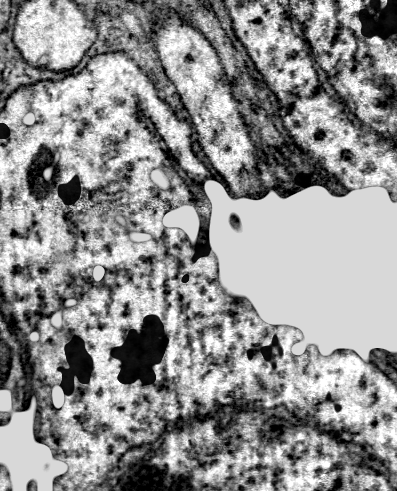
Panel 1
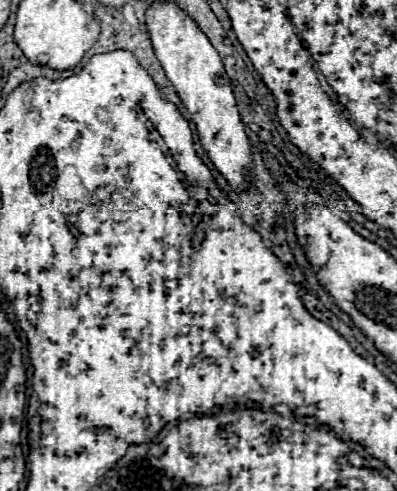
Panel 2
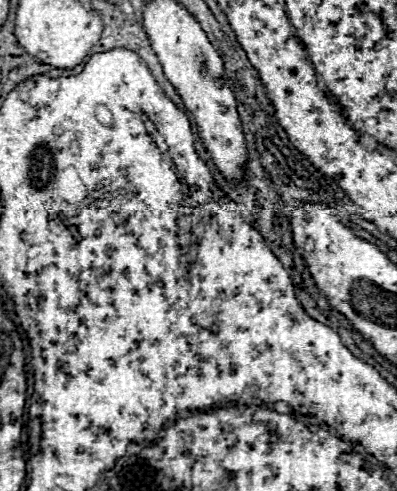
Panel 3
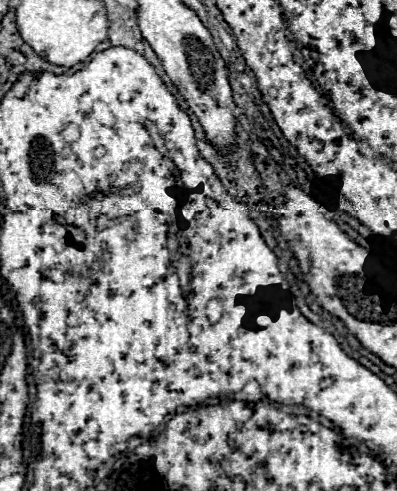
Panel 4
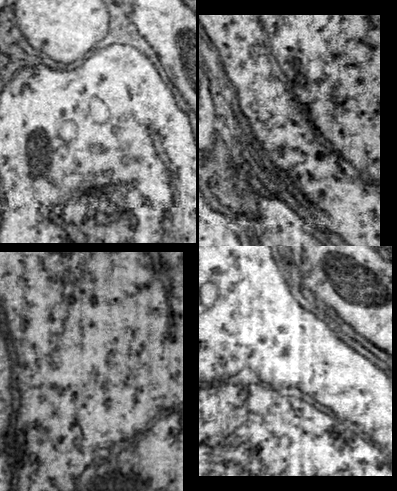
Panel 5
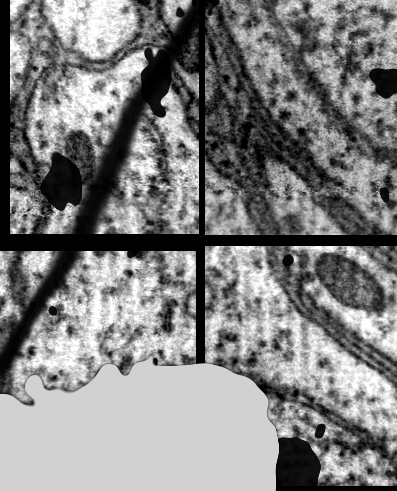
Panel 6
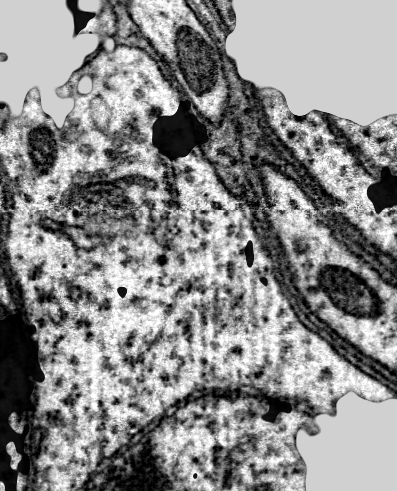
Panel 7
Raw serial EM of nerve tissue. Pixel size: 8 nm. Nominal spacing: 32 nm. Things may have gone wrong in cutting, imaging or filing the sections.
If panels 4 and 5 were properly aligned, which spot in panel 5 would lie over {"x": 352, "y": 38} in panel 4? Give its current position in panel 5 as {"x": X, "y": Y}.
{"x": 335, "y": 52}

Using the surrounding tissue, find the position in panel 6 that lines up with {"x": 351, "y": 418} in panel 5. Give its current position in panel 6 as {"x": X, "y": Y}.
{"x": 360, "y": 427}

